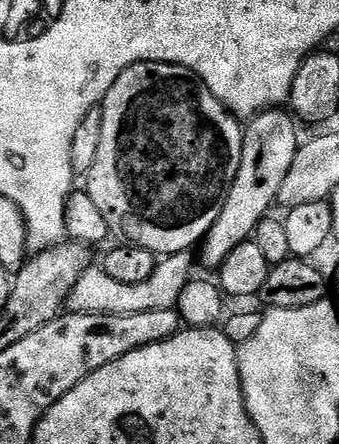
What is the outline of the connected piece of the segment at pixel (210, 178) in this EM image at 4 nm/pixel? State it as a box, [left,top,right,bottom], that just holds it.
[85,62,244,256]

